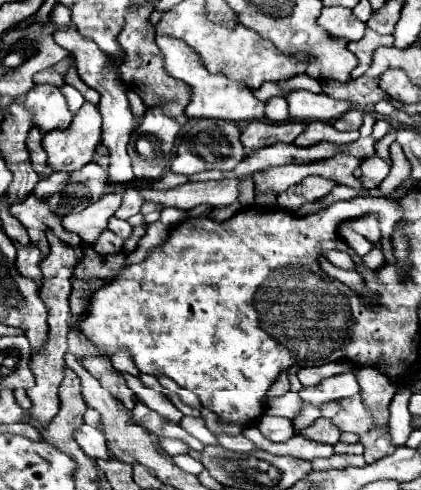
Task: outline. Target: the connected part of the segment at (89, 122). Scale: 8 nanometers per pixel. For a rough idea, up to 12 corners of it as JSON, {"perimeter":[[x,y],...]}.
{"perimeter":[[84,102],[66,130],[44,134],[52,172],[92,162],[100,142],[98,106]]}

